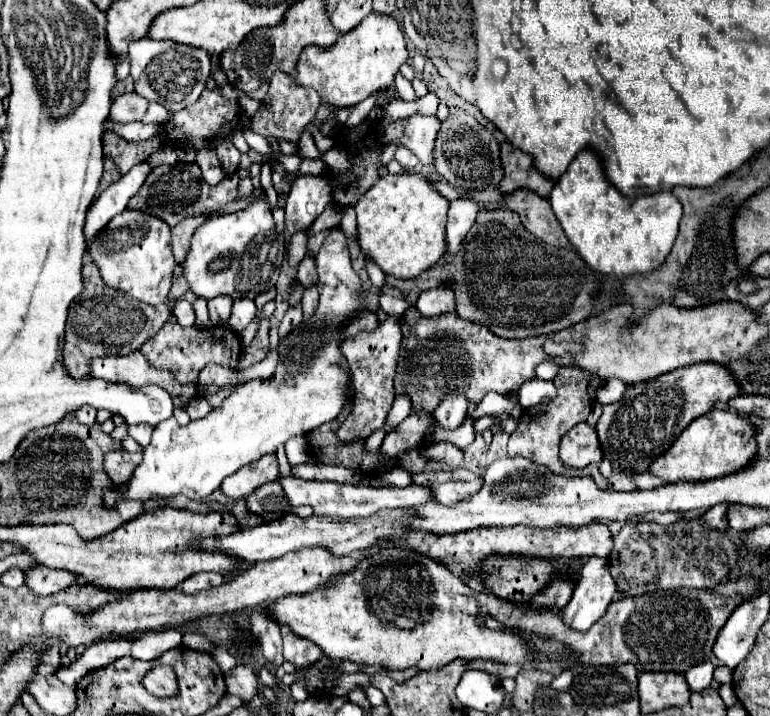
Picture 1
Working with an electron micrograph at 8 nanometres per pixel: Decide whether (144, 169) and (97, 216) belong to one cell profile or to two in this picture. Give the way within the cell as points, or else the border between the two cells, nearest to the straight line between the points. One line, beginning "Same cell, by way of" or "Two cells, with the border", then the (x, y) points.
Same cell, by way of (106, 198)

